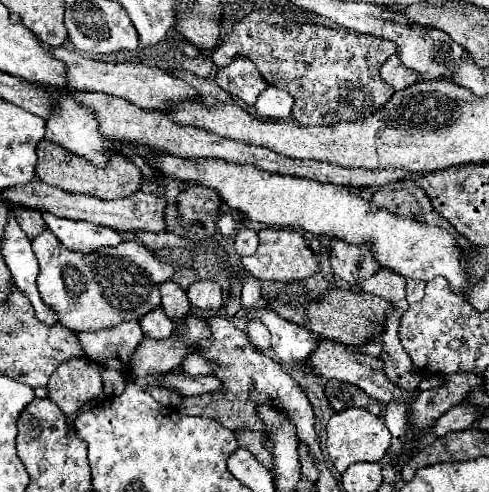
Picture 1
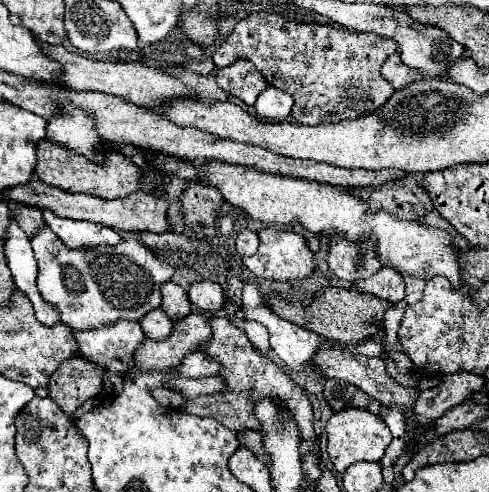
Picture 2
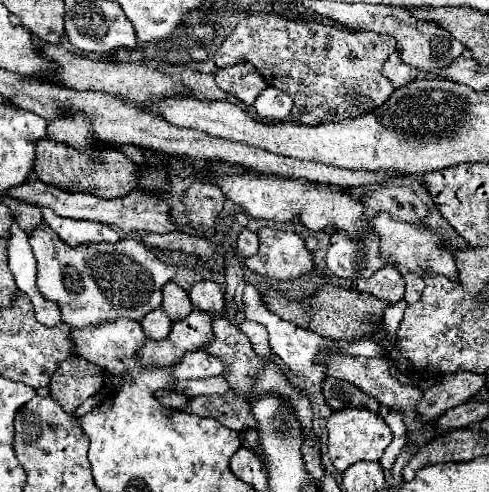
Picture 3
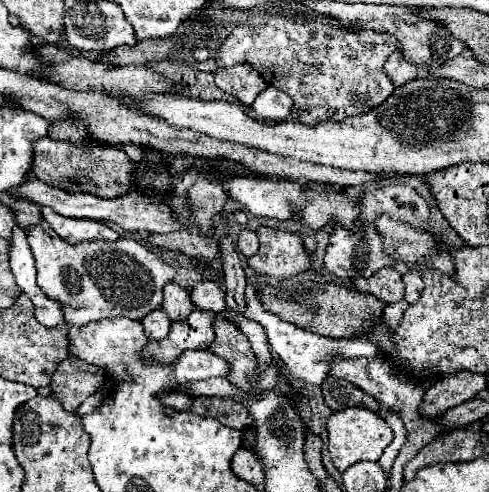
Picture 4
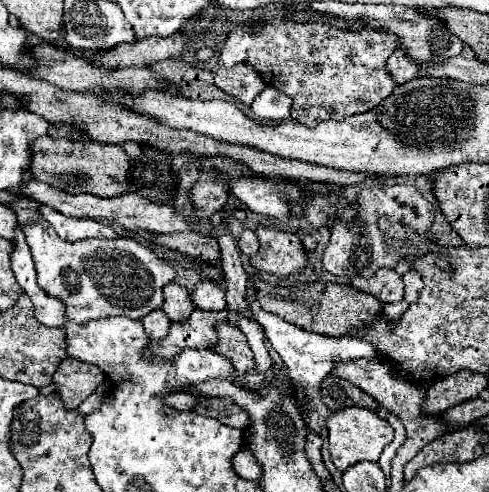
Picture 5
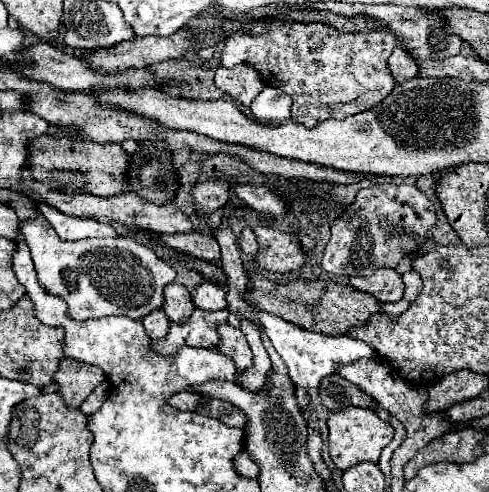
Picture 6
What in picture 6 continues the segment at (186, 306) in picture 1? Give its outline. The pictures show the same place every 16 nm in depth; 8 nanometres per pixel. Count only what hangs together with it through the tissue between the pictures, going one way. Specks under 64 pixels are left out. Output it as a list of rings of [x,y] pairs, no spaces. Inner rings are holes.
[[[168,284],[164,288],[164,298],[166,298],[166,302],[164,302],[162,310],[168,314],[168,318],[172,322],[188,320],[192,310],[196,308],[194,302],[192,302],[190,292],[184,286],[180,286],[180,284]]]

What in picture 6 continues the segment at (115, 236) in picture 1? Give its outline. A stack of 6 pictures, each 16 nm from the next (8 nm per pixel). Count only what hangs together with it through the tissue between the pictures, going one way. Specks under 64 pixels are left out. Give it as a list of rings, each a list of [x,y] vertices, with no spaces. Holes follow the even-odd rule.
[[[39,203],[38,209],[42,215],[52,224],[60,240],[82,240],[82,238],[106,238],[106,236],[116,236],[116,230],[106,224],[98,222],[94,218],[76,218],[62,214],[55,208]]]

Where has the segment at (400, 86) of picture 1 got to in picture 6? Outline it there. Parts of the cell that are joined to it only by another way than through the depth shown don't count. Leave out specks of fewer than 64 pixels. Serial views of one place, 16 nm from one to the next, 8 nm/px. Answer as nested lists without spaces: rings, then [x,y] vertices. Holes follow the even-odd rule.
[[[402,46],[394,48],[394,52],[392,52],[390,60],[388,60],[388,66],[390,66],[396,82],[410,80],[410,78],[414,78],[418,74],[418,66],[416,66],[414,58]]]

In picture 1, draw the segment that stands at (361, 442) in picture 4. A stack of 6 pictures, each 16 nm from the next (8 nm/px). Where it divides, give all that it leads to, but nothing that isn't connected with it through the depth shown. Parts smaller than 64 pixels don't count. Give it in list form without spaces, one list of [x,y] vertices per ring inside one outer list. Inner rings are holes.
[[[346,408],[342,412],[336,412],[328,420],[326,432],[328,432],[328,456],[340,474],[350,464],[356,462],[380,462],[392,440],[392,434],[386,428],[384,420],[364,408]]]

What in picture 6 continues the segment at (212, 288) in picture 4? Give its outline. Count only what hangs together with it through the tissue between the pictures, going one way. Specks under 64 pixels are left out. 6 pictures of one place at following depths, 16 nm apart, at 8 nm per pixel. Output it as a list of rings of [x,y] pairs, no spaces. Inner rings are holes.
[[[204,282],[200,284],[194,292],[192,292],[192,300],[198,308],[202,310],[222,310],[222,308],[228,308],[228,302],[226,302],[226,292],[212,284],[212,282]]]

